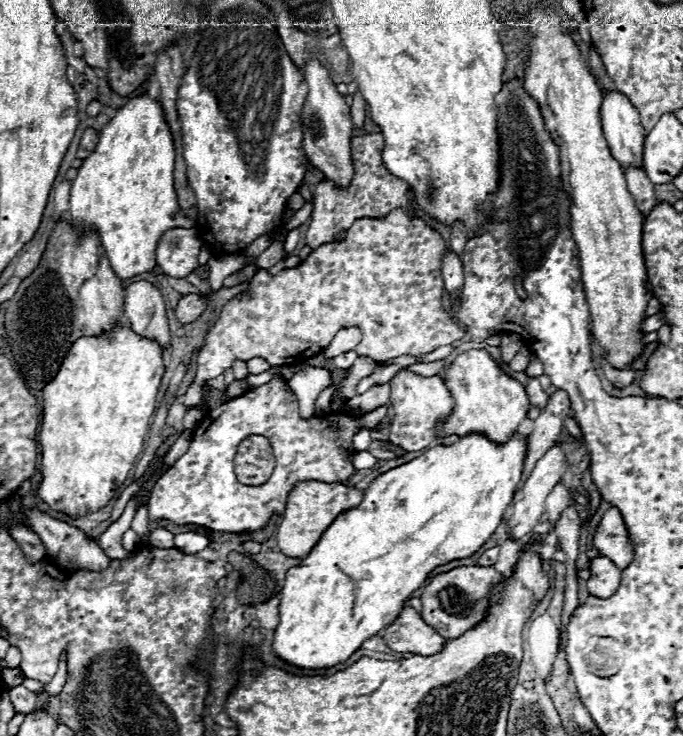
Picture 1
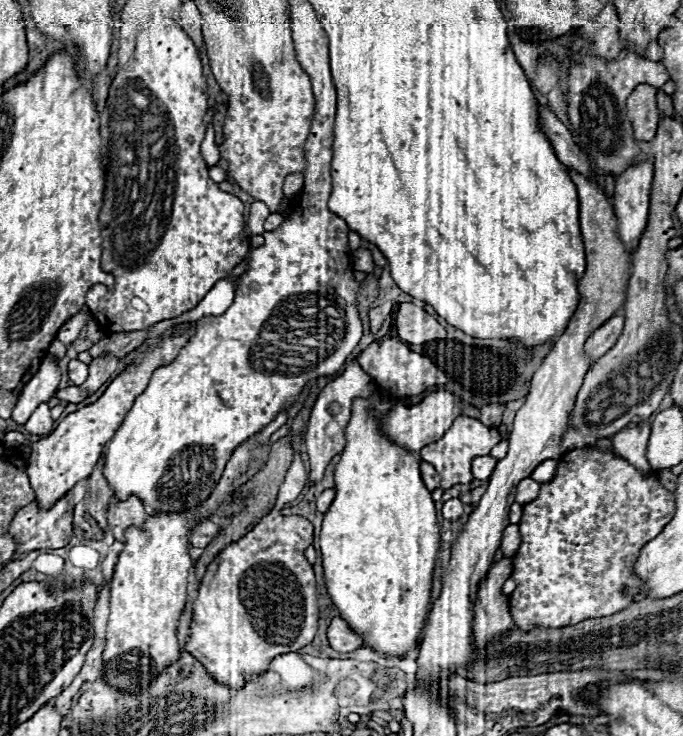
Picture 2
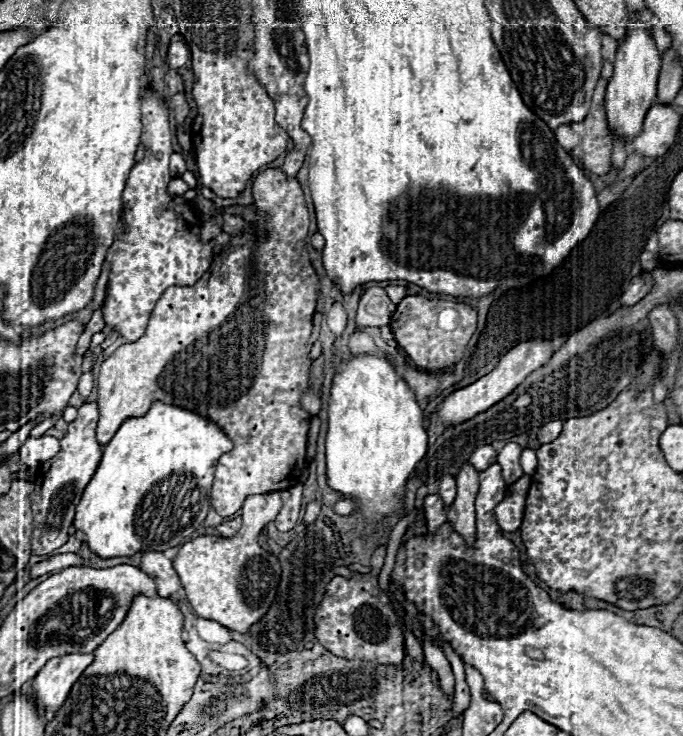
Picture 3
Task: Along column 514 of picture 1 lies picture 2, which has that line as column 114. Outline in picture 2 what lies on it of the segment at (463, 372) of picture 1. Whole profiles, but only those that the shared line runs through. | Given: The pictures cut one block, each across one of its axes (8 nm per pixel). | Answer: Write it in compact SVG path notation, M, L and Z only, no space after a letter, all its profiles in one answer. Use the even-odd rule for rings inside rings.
M192 330L184 336L174 334L172 338L162 340L156 348L148 350L140 362L128 366L118 378L114 378L110 382L110 386L104 390L104 394L94 404L84 406L84 408L76 410L74 414L68 414L66 418L60 420L60 424L56 426L56 430L52 434L48 434L46 438L32 444L32 454L28 458L26 474L30 478L30 486L34 488L36 502L38 502L40 510L48 510L72 486L76 486L80 480L86 480L92 474L100 454L104 452L106 442L114 436L116 428L120 428L128 408L132 408L132 400L136 400L136 396L140 396L144 392L144 388L148 386L150 376L156 368L170 364L178 356L180 348L188 342L190 336L192 336Z

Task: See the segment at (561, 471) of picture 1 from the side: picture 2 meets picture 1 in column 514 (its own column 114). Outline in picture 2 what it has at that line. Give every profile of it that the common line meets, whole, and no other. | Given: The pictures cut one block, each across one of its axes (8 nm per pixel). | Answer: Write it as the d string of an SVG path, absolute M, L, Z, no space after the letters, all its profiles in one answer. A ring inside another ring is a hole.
M128 496L126 500L114 500L110 502L108 510L106 510L106 516L108 516L108 524L112 528L112 534L116 540L124 540L124 530L128 526L140 526L144 524L146 520L146 508L142 504L142 500L138 496Z

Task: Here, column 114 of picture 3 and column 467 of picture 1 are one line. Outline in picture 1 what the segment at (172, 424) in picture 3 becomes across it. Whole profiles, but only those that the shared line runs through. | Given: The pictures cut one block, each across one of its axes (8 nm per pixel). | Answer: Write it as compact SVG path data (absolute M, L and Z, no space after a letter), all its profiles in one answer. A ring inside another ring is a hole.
M472 432L460 436L454 444L436 444L422 456L380 474L364 492L362 504L340 514L312 552L288 570L272 652L280 660L304 670L332 668L346 662L364 640L396 620L404 600L422 586L434 566L472 556L496 532L522 480L526 450L528 442L520 432L504 444Z

